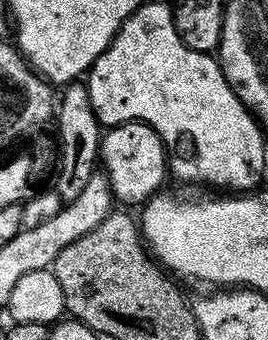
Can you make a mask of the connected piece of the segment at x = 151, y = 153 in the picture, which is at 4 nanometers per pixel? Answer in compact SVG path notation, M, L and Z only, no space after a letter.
M124 120L110 127L99 139L99 162L102 173L111 183L111 193L116 199L136 208L156 197L159 185L169 178L167 149L161 136L149 124L138 120Z

